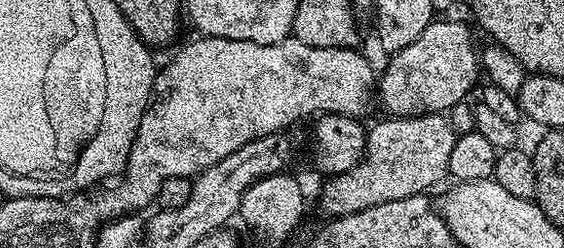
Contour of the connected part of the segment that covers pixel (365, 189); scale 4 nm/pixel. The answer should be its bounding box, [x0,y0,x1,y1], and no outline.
[321,114,459,217]

